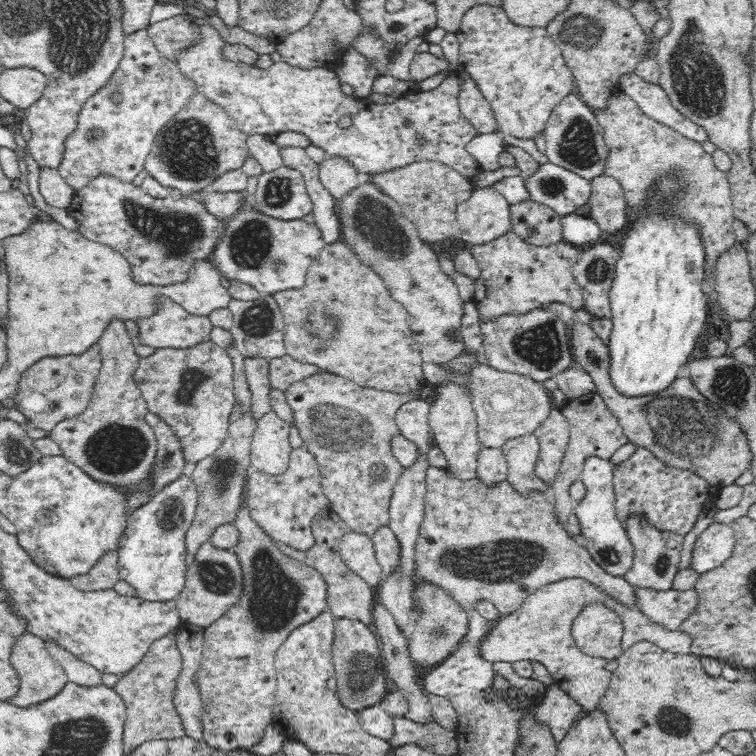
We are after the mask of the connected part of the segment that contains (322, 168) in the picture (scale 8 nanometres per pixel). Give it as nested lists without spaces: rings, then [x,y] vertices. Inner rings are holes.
[[[326,157],[319,163],[319,179],[334,200],[340,200],[358,184],[358,169],[344,157]]]

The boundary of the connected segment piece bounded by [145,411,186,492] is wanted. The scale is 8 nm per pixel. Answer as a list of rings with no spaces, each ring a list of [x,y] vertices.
[[[148,411],[145,414],[146,423],[153,429],[158,446],[156,460],[152,472],[148,476],[148,485],[154,485],[156,492],[169,482],[184,475],[185,458],[180,441],[174,431],[162,421],[159,416]]]

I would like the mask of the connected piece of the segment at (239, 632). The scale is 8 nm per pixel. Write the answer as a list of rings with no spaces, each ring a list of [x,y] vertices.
[[[247,499],[237,510],[233,525],[238,529],[239,539],[234,546],[243,573],[243,589],[239,601],[231,609],[205,628],[203,657],[200,668],[195,672],[195,683],[202,701],[203,739],[214,749],[255,749],[266,736],[266,728],[273,722],[273,706],[277,689],[274,668],[275,654],[286,637],[305,622],[327,610],[327,586],[324,577],[314,568],[290,558],[252,520]]]

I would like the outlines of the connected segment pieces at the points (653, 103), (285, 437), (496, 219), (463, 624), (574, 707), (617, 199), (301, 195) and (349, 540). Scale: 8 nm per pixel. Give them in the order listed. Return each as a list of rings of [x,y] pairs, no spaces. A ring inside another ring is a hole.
[[[635,72],[621,76],[620,88],[650,118],[669,126],[690,140],[702,143],[709,140],[707,130],[686,118],[671,102],[659,85],[649,84]]]
[[[273,410],[257,422],[249,454],[252,470],[271,475],[282,474],[290,466],[293,448],[289,443],[289,431],[292,425],[281,420]]]
[[[493,186],[474,188],[470,198],[459,203],[455,210],[459,240],[469,246],[483,245],[506,234],[511,228],[509,206],[510,203]]]
[[[414,580],[412,594],[413,602],[417,604],[419,611],[415,631],[407,642],[408,653],[417,666],[430,668],[448,658],[456,650],[456,644],[466,636],[468,632],[467,610],[458,601],[452,600],[450,593],[446,593],[438,585],[428,583],[428,581]]]
[[[550,686],[544,693],[543,701],[530,712],[539,722],[549,726],[554,740],[558,743],[570,728],[573,720],[583,709],[566,691],[558,686]]]
[[[602,174],[592,178],[590,184],[590,214],[601,230],[613,233],[628,225],[631,213],[620,183],[615,178]]]
[[[286,165],[259,174],[253,199],[254,209],[275,219],[302,219],[313,212],[302,173]]]
[[[348,530],[339,545],[345,564],[358,576],[372,585],[380,585],[384,578],[382,568],[375,557],[375,548],[371,537]]]

